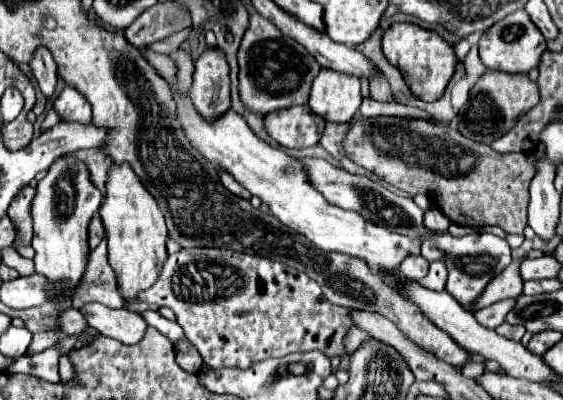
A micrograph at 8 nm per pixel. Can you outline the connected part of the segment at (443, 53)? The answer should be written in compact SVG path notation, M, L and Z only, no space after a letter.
M393 23L383 33L381 47L387 61L403 73L405 83L411 87L411 93L417 99L437 101L443 95L451 75L455 73L457 57L453 53L453 47L447 45L437 33L425 31L413 23Z

